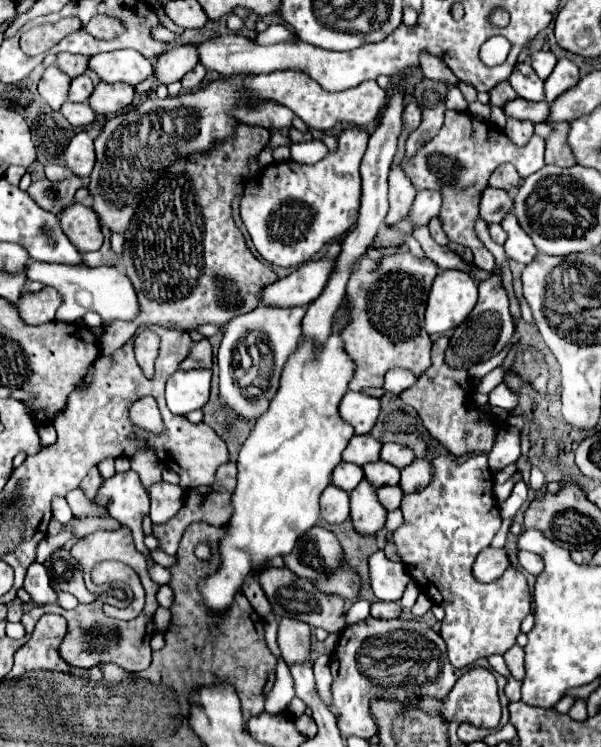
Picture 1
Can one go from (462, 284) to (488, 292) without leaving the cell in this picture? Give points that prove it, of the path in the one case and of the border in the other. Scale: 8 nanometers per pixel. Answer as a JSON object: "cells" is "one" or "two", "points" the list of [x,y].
{"cells":"two","points":[[451,333],[465,321],[465,318],[469,316],[471,310],[475,307],[478,300],[478,282]]}

